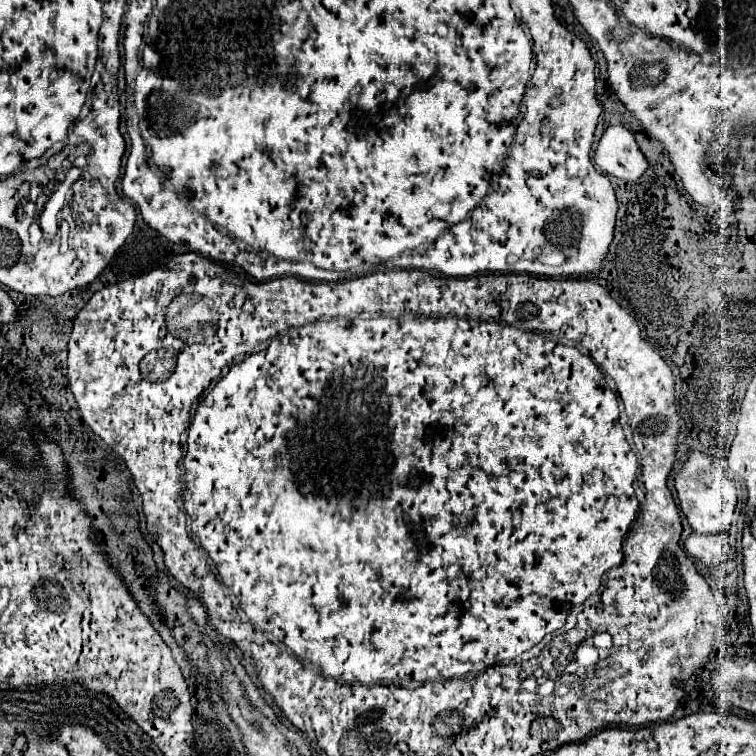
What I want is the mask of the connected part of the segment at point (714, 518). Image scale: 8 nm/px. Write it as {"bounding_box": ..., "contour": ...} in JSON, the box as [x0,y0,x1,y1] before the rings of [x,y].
{"bounding_box":[675,451,737,533],"contour":[[[687,451],[687,461],[675,475],[675,489],[679,497],[679,507],[685,513],[689,525],[697,533],[719,533],[727,531],[733,519],[737,495],[731,481],[721,477],[719,469],[713,467],[713,459],[701,451]]]}

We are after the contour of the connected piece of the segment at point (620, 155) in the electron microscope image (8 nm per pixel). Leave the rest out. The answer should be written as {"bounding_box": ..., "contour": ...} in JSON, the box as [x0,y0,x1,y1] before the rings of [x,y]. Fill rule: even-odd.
{"bounding_box":[593,125,649,183],"contour":[[[613,125],[605,129],[593,159],[603,173],[627,183],[639,181],[649,167],[633,133],[627,131],[623,125]]]}

